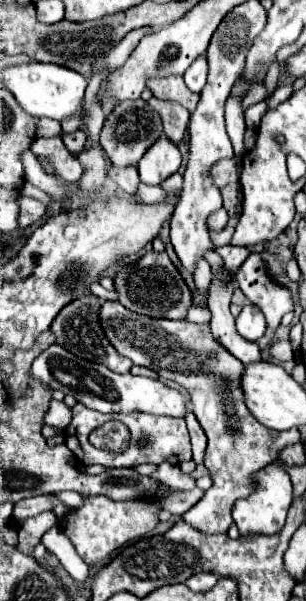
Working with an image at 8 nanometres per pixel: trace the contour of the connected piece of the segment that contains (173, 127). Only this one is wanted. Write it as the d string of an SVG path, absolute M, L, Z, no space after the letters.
M151 97L147 103L161 115L165 135L173 143L179 143L183 139L185 131L187 131L187 125L189 125L189 111L185 107L181 107L179 103L161 101L161 99L155 99L155 97Z

